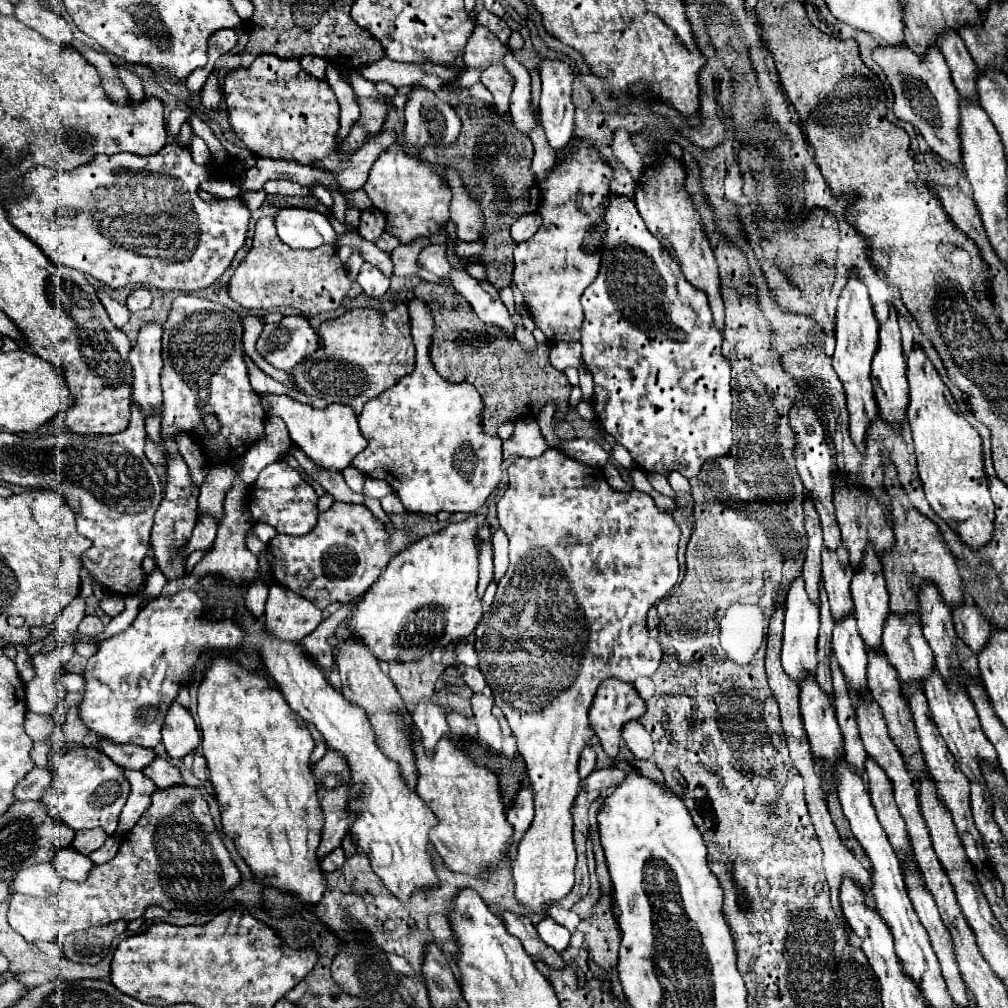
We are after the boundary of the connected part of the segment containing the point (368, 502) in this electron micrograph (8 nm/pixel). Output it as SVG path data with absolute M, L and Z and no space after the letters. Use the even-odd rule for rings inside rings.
M364 495L364 505L366 505L366 507L368 507L372 513L376 513L376 515L378 515L382 521L390 523L390 519L388 519L388 515L384 513L384 509L380 507L380 501L378 501L378 499L374 499L374 497L366 497L366 495Z

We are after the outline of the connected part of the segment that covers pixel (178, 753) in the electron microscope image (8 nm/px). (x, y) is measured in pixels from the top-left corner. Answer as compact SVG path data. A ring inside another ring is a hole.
M172 703L166 713L162 727L162 743L172 759L184 759L188 753L194 753L200 743L200 733L190 711L186 711L178 703Z

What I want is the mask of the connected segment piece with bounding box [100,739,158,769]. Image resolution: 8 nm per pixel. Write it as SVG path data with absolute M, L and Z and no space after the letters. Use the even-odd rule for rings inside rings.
M100 739L100 751L108 755L116 765L120 767L132 767L132 769L144 769L152 765L152 761L158 757L154 749L144 747L132 747L132 745L112 745L110 741Z

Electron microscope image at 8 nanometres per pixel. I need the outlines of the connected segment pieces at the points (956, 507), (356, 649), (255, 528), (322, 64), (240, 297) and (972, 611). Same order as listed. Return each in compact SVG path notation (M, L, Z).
M914 349L906 355L906 363L910 379L908 423L916 445L918 473L926 499L934 513L958 533L960 541L972 551L978 551L988 545L994 535L994 503L990 499L982 463L982 439L978 431L962 417L962 413L958 413L952 393L942 383L924 351Z
M346 637L344 643L336 645L336 665L338 673L342 679L342 695L348 699L348 703L358 705L366 711L368 721L376 733L376 743L388 759L396 761L400 765L400 773L404 775L404 781L408 783L408 789L416 789L418 783L418 771L416 771L416 761L414 761L414 751L412 751L412 735L414 735L414 723L412 717L396 691L394 683L386 673L382 673L380 663L376 663L374 655L364 647L362 641L356 643L356 639Z
M254 523L254 525L252 525L252 533L254 533L260 541L268 543L268 541L276 535L276 529L274 529L272 525L266 525L266 523Z
M306 55L306 57L300 59L300 63L302 63L302 67L304 67L306 73L310 73L310 75L314 75L318 79L326 77L326 65L328 65L326 59L314 57L314 55Z
M272 217L258 219L254 245L228 285L230 297L246 309L294 307L308 317L338 309L348 291L350 281L334 247L322 245L312 251L290 249L280 241Z
M962 603L954 611L954 623L956 623L956 633L960 635L960 639L968 643L972 651L980 653L982 647L988 643L988 635L992 631L990 623L980 615L980 611L976 607Z

